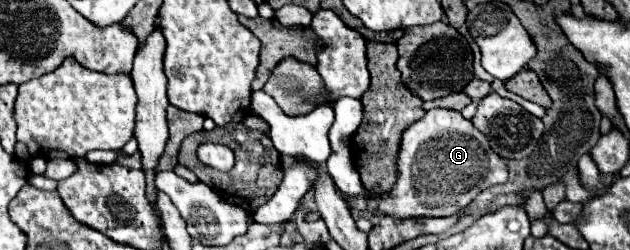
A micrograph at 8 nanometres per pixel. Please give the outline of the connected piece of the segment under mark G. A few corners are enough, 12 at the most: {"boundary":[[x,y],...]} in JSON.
{"boundary":[[455,110],[403,132],[379,210],[451,216],[507,182],[507,164]]}

